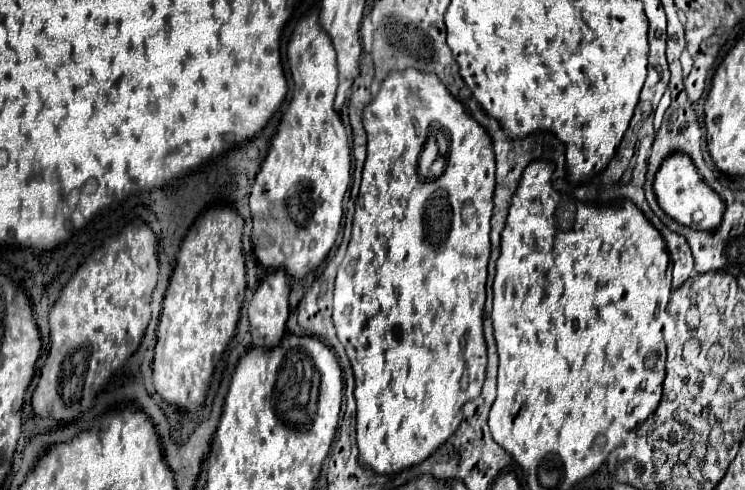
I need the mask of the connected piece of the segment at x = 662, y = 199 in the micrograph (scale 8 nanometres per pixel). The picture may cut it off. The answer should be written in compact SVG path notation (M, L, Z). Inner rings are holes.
M683 153L669 155L661 165L653 187L661 209L677 223L697 231L713 231L717 229L717 225L721 225L721 217L725 215L725 203L721 201L717 191L713 191L703 181L703 177L697 171L697 165L693 165L693 159L689 155Z

